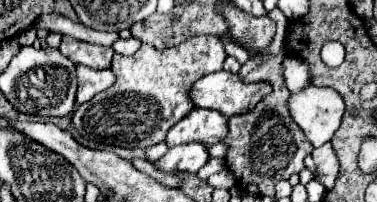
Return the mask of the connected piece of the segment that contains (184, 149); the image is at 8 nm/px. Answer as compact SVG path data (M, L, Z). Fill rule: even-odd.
M184 143L170 147L168 153L156 163L162 171L198 171L210 159L206 143Z

